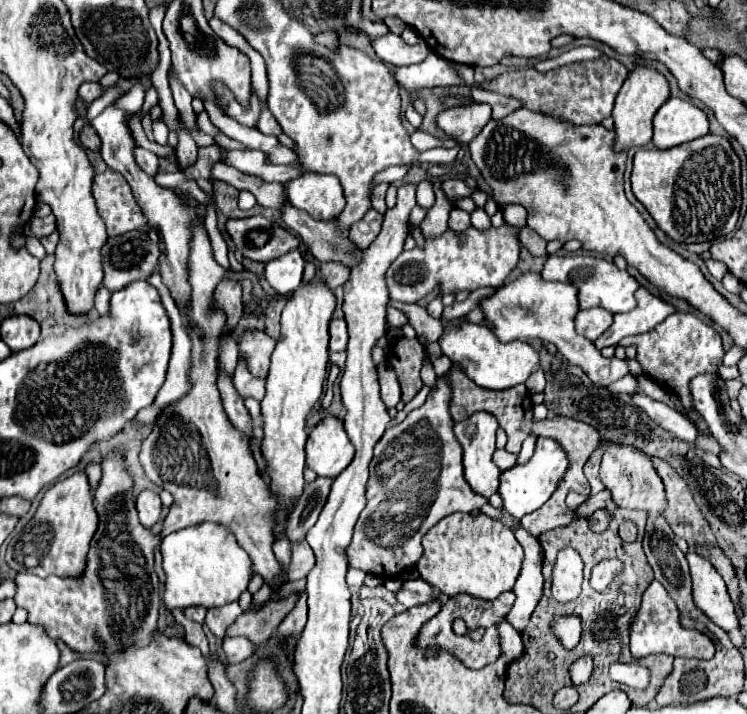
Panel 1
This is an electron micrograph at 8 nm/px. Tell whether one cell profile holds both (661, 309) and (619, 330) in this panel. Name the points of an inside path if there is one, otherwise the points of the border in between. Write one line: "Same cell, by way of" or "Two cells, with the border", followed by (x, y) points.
Same cell, by way of (626, 328)

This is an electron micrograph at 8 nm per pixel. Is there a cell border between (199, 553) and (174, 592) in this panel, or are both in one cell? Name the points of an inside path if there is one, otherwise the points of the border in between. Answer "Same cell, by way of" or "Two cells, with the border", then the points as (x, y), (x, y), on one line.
Same cell, by way of (189, 573)

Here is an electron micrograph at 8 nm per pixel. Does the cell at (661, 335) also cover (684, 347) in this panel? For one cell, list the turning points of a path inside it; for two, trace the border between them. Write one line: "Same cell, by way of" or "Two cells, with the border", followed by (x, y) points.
Same cell, by way of (672, 341)

